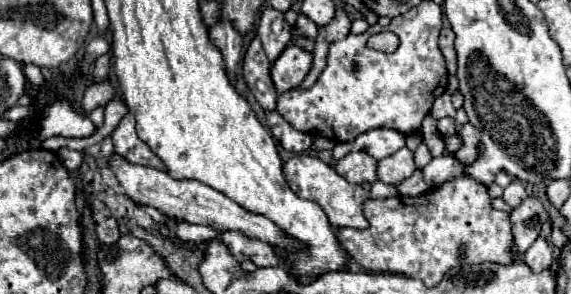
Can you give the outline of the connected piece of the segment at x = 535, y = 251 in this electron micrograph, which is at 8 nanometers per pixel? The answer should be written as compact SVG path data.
M538 238L530 248L528 252L524 254L524 264L530 266L532 272L542 272L542 270L548 270L552 266L552 244L546 242L544 238Z

